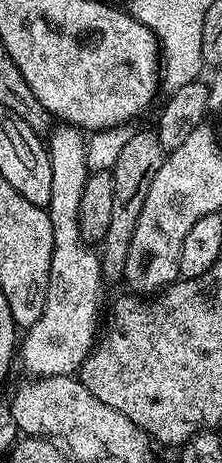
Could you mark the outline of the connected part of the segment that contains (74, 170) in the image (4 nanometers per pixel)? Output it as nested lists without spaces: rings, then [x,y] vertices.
[[[73,125],[58,126],[48,135],[52,165],[52,197],[48,210],[54,226],[54,256],[48,277],[48,297],[44,301],[40,321],[25,332],[20,343],[20,363],[22,359],[23,365],[34,377],[74,375],[94,350],[99,334],[98,298],[102,295],[104,280],[102,260],[89,247],[91,244],[84,238],[80,226],[80,201],[91,172],[87,166],[88,139]]]

